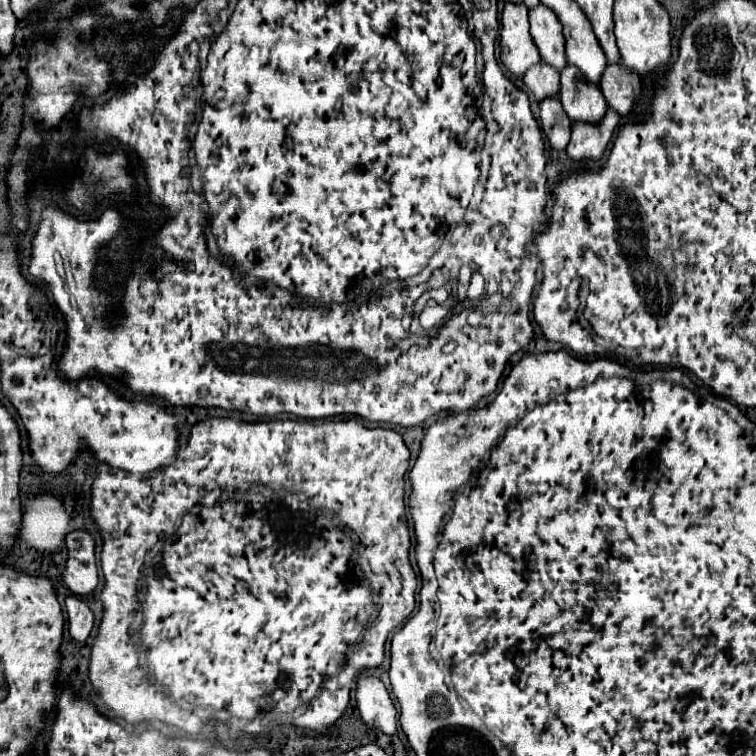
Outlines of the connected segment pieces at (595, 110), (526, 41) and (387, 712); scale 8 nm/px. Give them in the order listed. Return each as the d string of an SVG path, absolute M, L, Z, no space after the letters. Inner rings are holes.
M565 66L561 72L559 102L563 104L563 110L571 122L599 124L607 112L607 102L599 86L583 80L573 66ZM575 88L579 92L575 92Z
M505 4L501 14L501 62L509 74L521 78L525 70L541 62L537 46L529 34L529 10L517 4Z
M363 676L357 684L357 708L367 726L379 728L385 734L397 732L397 710L381 680Z

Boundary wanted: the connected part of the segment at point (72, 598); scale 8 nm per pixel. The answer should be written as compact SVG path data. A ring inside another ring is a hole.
M67 594L65 606L67 606L67 624L69 624L71 638L85 642L85 638L89 636L89 632L93 628L91 608L83 600L79 600L75 594Z

